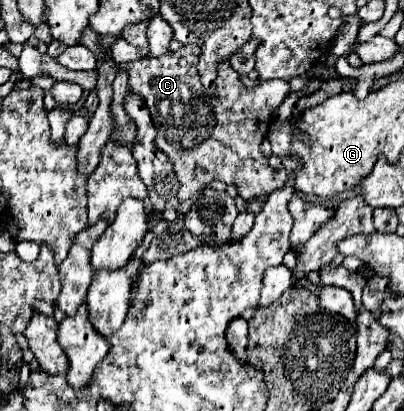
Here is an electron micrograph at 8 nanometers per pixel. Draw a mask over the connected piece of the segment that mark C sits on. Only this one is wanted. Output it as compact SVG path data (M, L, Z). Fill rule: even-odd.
M188 44L188 46L182 46L178 52L168 52L168 54L160 56L160 58L140 58L140 60L136 60L136 62L116 64L116 68L122 68L122 70L128 72L128 90L134 92L134 94L138 94L138 96L142 96L144 104L148 106L148 110L150 110L150 114L152 114L152 120L154 120L154 126L156 126L156 146L158 146L162 152L168 154L168 158L170 158L172 164L174 164L174 172L176 172L176 176L178 176L178 180L180 180L178 200L184 202L184 200L192 198L198 190L206 188L206 186L208 186L210 182L214 182L214 180L222 180L222 182L226 182L226 184L236 184L240 196L242 196L246 202L250 202L250 200L254 200L254 198L258 198L258 196L262 196L262 194L270 194L270 192L276 190L276 188L282 188L284 182L286 182L286 170L282 168L280 172L276 172L276 170L270 168L268 158L260 152L260 142L264 140L264 136L266 136L266 132L268 132L270 118L274 116L274 110L284 102L284 98L286 98L288 92L290 92L288 82L284 82L284 80L266 80L266 82L256 84L254 88L246 88L246 86L242 84L240 76L236 76L236 72L230 68L230 64L224 62L224 94L218 94L218 96L224 96L224 102L214 100L214 96L204 98L204 86L200 84L200 74L198 74L198 68L196 68L196 66L198 66L198 54L200 54L200 46L196 46L196 44Z

